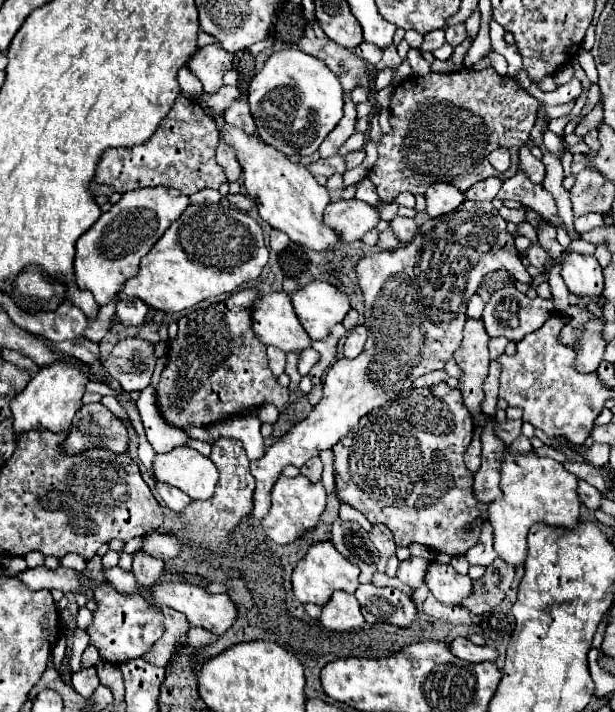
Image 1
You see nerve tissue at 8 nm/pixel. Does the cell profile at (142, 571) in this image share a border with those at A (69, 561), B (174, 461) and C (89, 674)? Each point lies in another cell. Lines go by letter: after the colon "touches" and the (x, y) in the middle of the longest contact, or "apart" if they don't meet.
A: apart
B: apart
C: apart

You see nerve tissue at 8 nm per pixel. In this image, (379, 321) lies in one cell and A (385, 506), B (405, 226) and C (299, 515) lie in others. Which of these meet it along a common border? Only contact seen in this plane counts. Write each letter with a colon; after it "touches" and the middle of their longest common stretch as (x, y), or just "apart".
A: touches (369, 413)
B: touches (412, 238)
C: touches (270, 498)

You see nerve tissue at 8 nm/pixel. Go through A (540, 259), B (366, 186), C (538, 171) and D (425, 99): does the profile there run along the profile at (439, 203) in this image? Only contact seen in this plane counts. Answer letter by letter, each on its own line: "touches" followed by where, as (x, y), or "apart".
A: apart
B: apart
C: apart
D: touches (445, 182)

